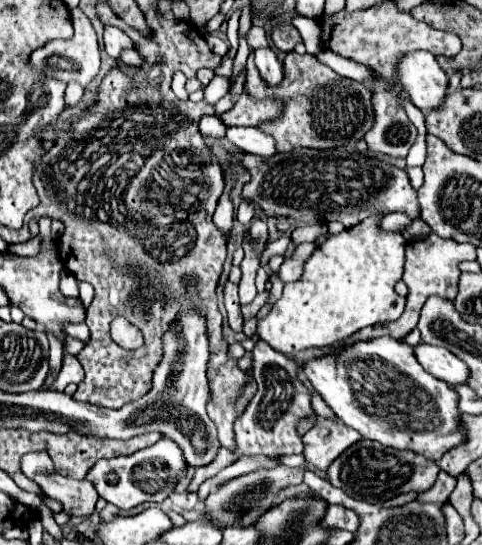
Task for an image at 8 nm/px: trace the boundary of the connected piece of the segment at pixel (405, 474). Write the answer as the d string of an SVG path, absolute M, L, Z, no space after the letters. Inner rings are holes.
M361 439L347 451L343 451L327 469L327 479L333 487L343 489L347 495L355 499L367 499L369 503L381 503L401 493L423 493L431 483L435 483L439 467L435 461L415 453L383 447L375 441Z

